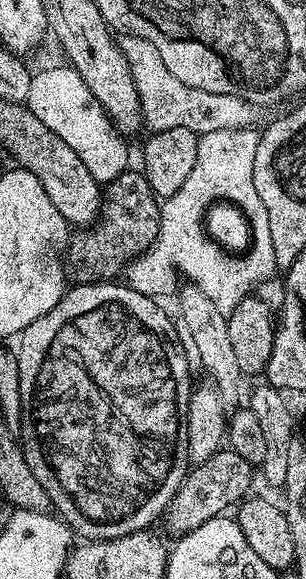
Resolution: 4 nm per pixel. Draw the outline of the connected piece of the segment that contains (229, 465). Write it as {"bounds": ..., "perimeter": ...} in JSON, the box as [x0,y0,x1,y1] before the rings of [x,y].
{"bounds":[164,450,254,537],"perimeter":[[[220,450],[215,456],[208,458],[208,462],[193,465],[164,513],[166,528],[171,532],[171,537],[187,536],[192,530],[196,530],[196,526],[204,526],[204,522],[223,515],[247,499],[249,492],[246,491],[254,480],[254,472],[251,464],[244,462],[244,458],[240,458],[240,454],[233,450]]]}

